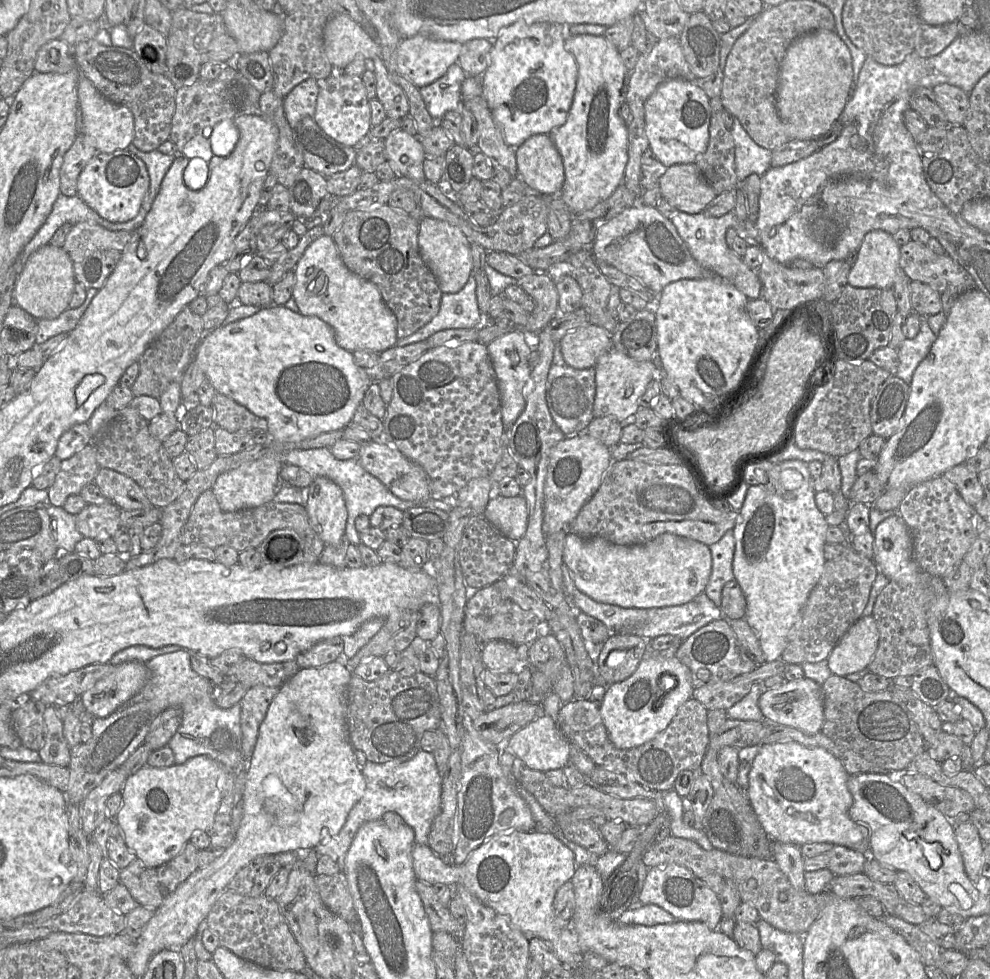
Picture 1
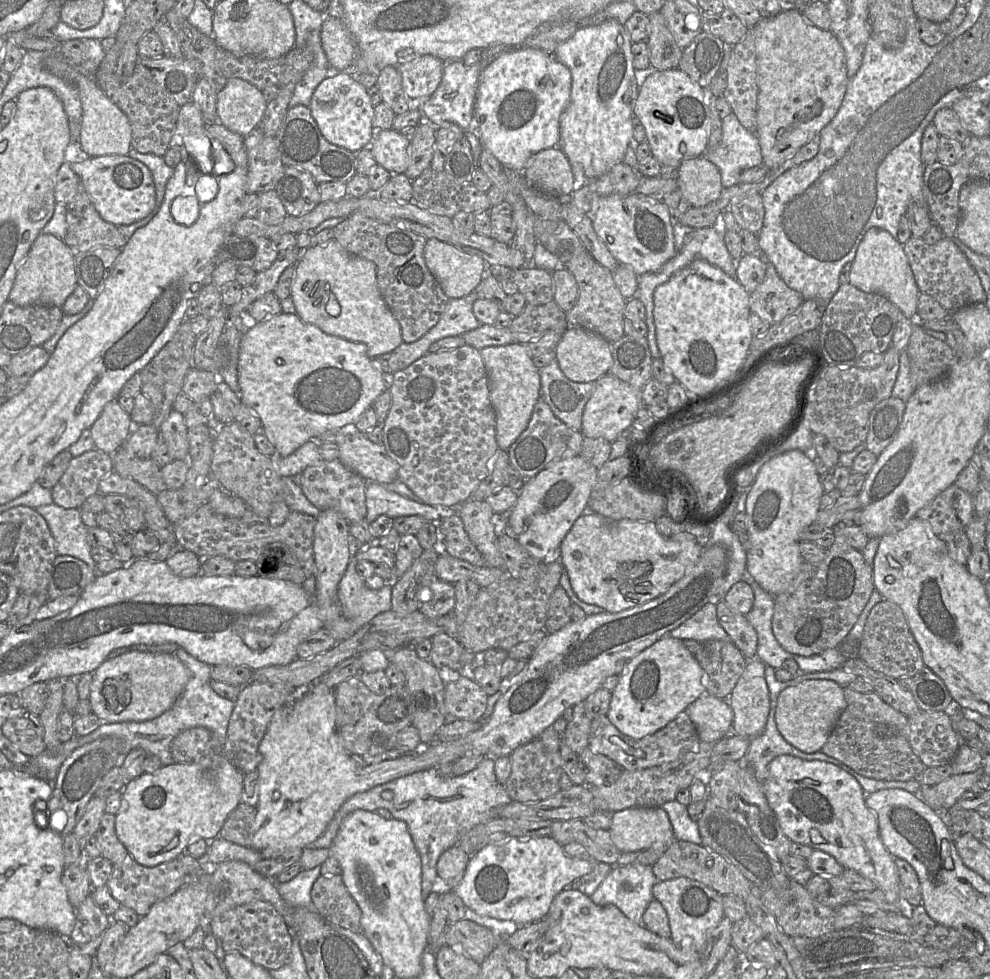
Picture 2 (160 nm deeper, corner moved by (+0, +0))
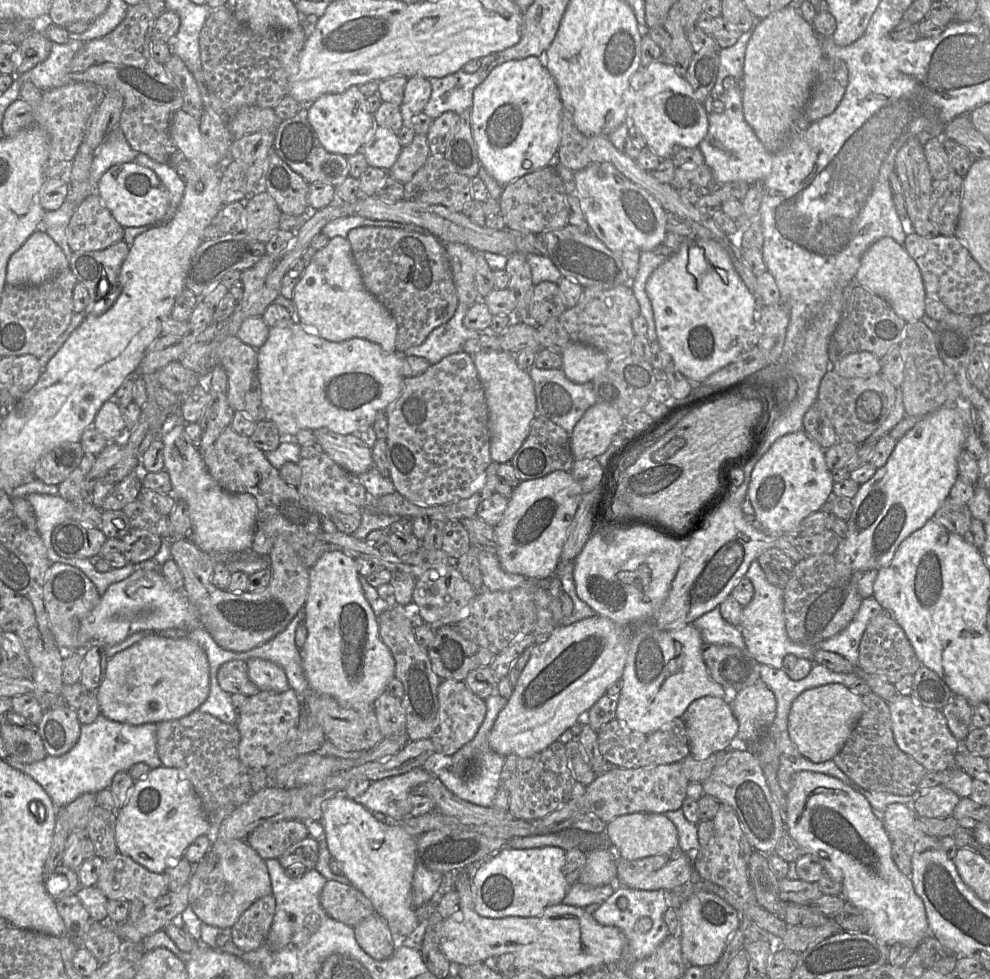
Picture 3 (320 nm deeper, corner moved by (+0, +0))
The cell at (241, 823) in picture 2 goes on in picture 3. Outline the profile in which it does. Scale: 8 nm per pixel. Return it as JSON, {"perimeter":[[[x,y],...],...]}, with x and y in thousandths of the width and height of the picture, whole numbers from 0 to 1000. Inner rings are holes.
{"perimeter":[[[305,838],[269,839],[247,857],[266,877],[281,877],[294,863],[311,855]]]}

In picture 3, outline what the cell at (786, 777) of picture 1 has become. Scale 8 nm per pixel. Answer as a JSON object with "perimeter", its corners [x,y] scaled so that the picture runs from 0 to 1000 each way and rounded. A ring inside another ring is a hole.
{"perimeter":[[[808,788],[801,793],[800,804],[794,815],[794,849],[810,871],[823,874],[832,890],[849,904],[849,914],[855,921],[873,935],[877,944],[876,952],[898,967],[910,963],[925,969],[939,954],[934,925],[923,909],[920,895],[912,893],[903,882],[900,857],[875,815],[846,795],[820,788]]]}

